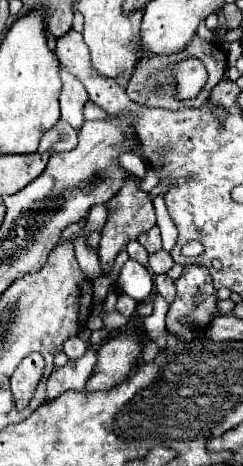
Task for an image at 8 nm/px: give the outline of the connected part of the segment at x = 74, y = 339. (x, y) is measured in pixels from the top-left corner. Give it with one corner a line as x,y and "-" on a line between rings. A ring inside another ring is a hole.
75,334
75,336
69,336
69,340
65,340
65,346
63,346
63,352
67,354
67,358
69,360
73,360
73,358
79,358
81,354
85,354
85,350
87,350
87,344
79,338
79,334

